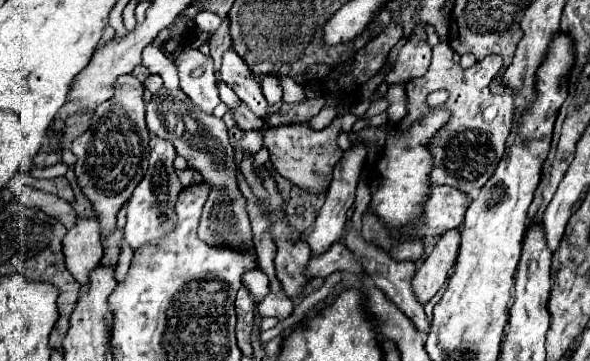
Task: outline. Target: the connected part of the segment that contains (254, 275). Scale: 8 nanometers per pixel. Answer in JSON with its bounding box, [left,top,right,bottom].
[243,265,269,305]

